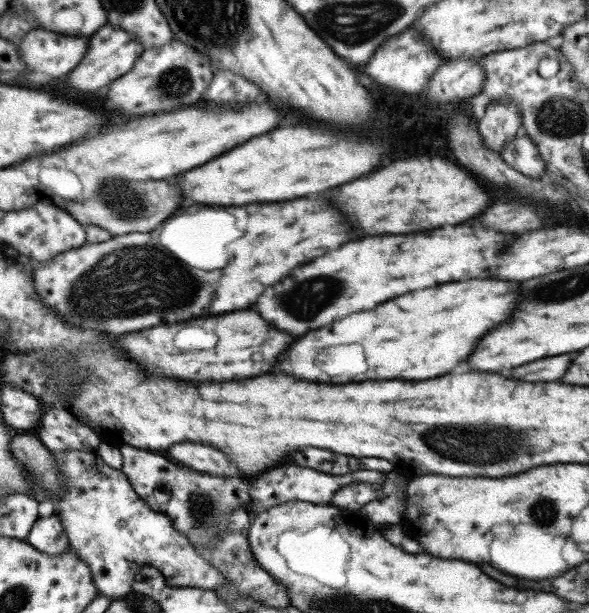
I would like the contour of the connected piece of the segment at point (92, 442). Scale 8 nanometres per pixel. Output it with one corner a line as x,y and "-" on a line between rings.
53,407
53,410
47,410
41,416
41,428
37,438
52,452
81,450
91,453
102,441
97,436
103,435
85,426
69,410
65,412
65,408

